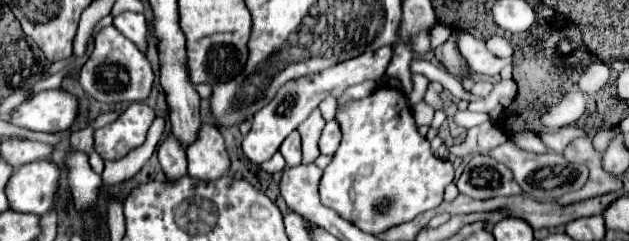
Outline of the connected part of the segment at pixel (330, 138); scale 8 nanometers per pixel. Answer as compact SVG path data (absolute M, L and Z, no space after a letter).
M329 121L321 133L321 139L319 139L319 151L323 155L333 155L339 147L339 139L341 139L341 131L339 131L339 125L333 121Z

